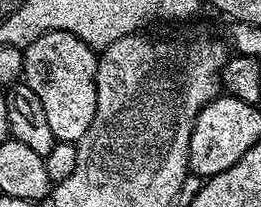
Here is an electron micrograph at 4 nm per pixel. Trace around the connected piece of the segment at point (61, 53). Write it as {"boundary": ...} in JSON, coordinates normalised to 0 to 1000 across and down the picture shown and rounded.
{"boundary":[[[207,145],[161,164],[88,242],[84,391],[142,444],[142,483],[157,483],[157,522],[172,522],[172,560],[188,575],[188,618],[203,618],[215,686],[295,696],[326,638],[341,638],[341,599],[356,599],[372,522],[364,353],[375,324],[368,246],[264,155]]]}

